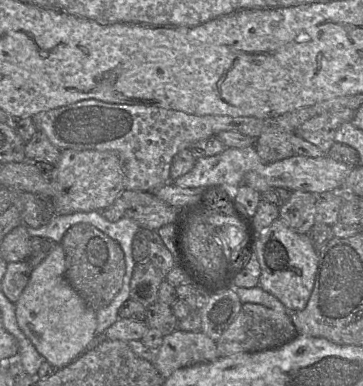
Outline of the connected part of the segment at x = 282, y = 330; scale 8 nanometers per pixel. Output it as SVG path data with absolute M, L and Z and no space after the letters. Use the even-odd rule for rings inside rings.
M243 304L236 319L226 328L217 340L219 357L228 357L238 353L260 352L279 348L298 335L292 322L291 313L280 313L261 304Z

